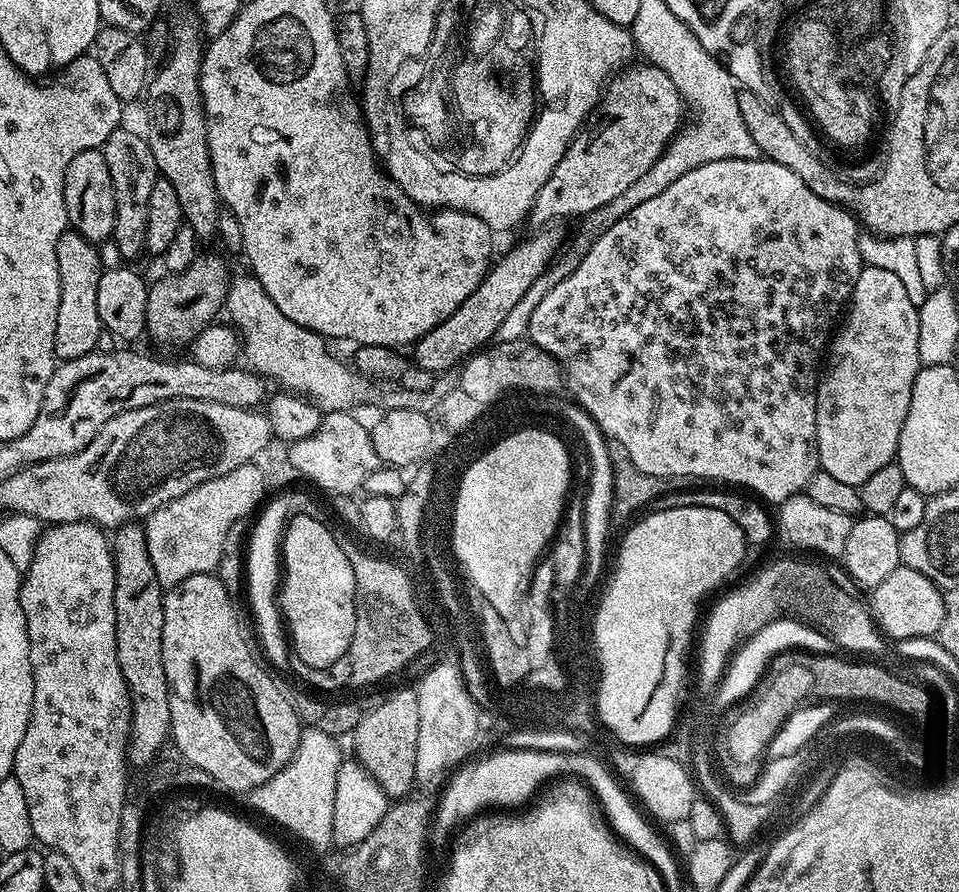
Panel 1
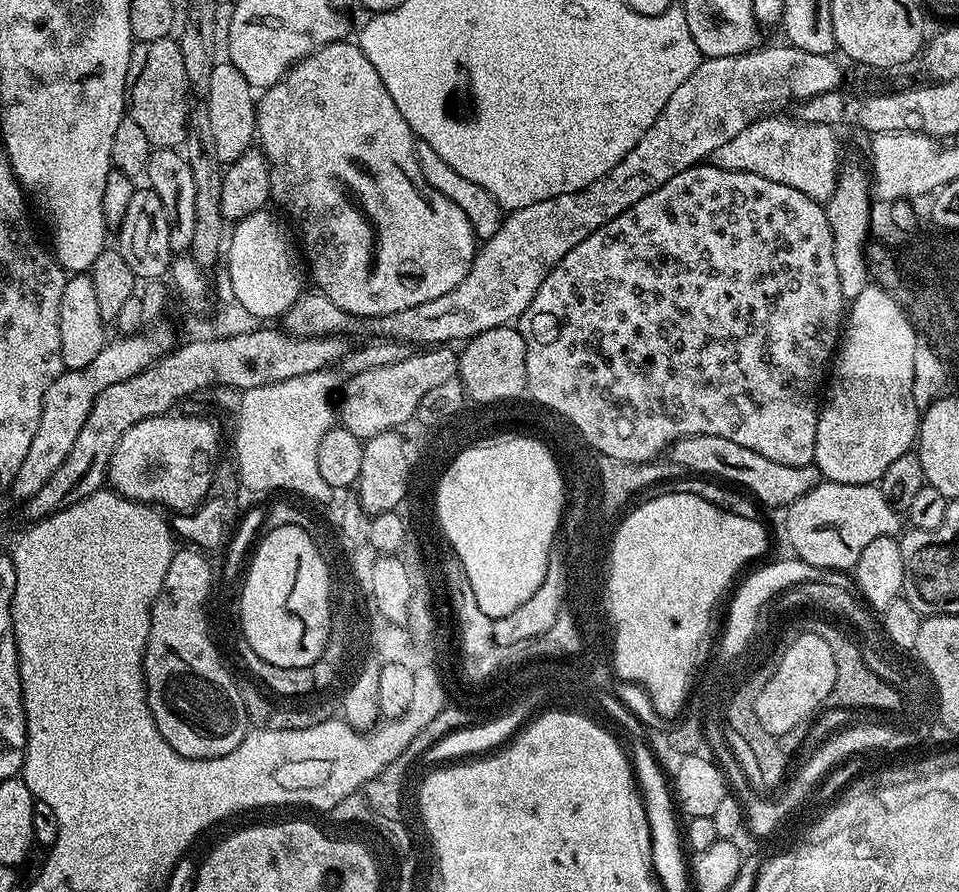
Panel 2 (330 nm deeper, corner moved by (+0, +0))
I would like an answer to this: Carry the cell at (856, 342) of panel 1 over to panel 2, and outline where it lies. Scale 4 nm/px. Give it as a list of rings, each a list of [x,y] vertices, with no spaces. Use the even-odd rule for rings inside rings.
[[[869,286],[866,290],[862,290],[862,294],[858,294],[858,298],[851,301],[850,307],[846,312],[846,323],[842,328],[842,343],[837,347],[834,353],[834,363],[830,368],[830,380],[832,376],[832,385],[827,385],[826,399],[823,401],[820,417],[818,418],[818,434],[816,435],[816,458],[815,465],[820,470],[820,475],[825,481],[833,480],[834,482],[842,482],[843,484],[871,484],[875,485],[882,478],[882,474],[886,474],[886,466],[890,466],[890,462],[902,458],[902,454],[913,451],[914,445],[918,440],[918,429],[920,427],[921,413],[918,411],[914,402],[914,394],[912,387],[914,386],[914,350],[918,346],[918,333],[912,327],[904,309],[900,307],[899,302],[892,297],[885,288],[879,286]]]

